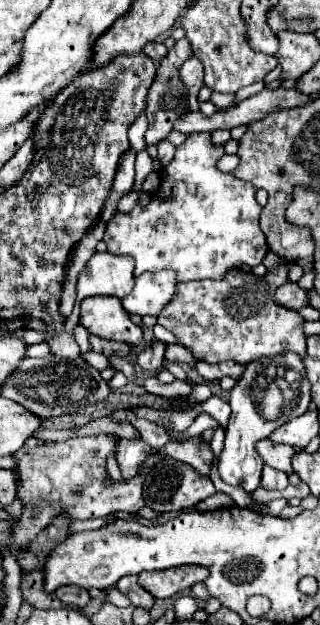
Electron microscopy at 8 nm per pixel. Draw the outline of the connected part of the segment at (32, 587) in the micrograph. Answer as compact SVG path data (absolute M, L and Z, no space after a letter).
M28 571L24 577L22 577L22 583L20 583L20 591L22 591L22 597L26 603L30 603L32 607L36 609L62 609L62 607L68 607L68 605L62 605L56 595L48 595L44 591L44 583L42 583L44 575L42 571Z

